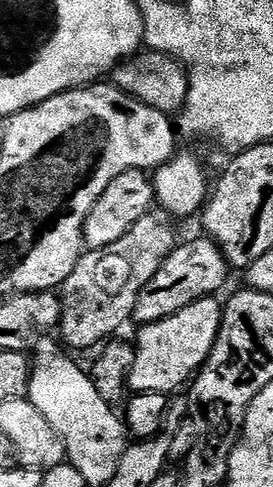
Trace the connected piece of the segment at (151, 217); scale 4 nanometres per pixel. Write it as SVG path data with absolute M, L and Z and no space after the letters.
M163 210L150 211L130 231L122 234L122 238L118 238L118 242L110 242L110 246L93 248L81 255L80 261L70 270L70 274L58 289L60 298L58 331L61 336L59 339L65 345L68 343L69 349L92 348L111 332L118 331L127 322L128 316L130 320L130 317L135 313L138 294L142 290L142 286L146 286L148 279L157 272L164 259L177 246L176 228L172 224L175 224L173 217L169 216L167 212Z

